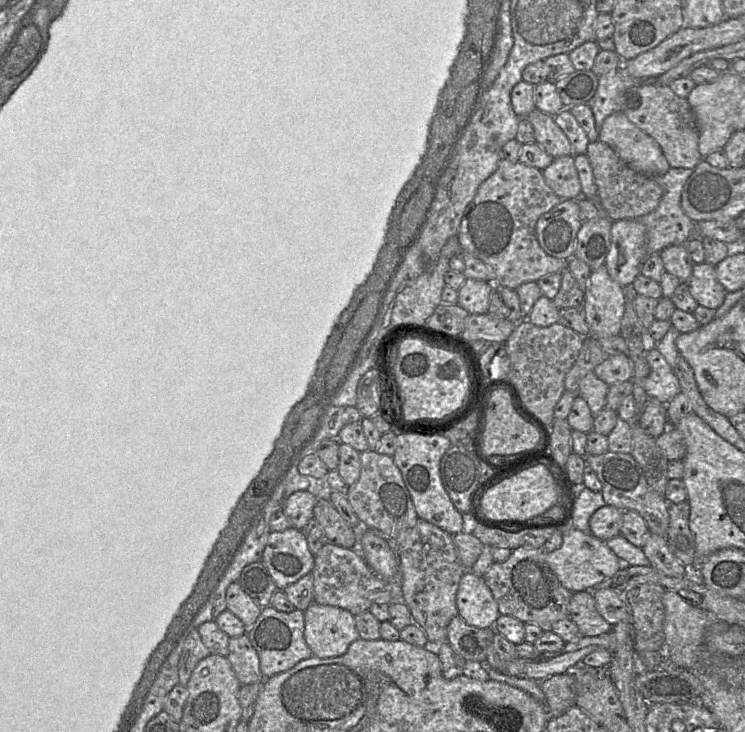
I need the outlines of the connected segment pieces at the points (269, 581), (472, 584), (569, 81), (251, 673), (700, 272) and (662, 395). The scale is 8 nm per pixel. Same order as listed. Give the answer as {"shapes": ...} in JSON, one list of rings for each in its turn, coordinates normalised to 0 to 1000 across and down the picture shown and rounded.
{"shapes":[[[[352,766],[328,775],[319,796],[350,831],[361,828],[373,807],[372,799]]],[[[632,779],[619,788],[612,810],[615,840],[627,852],[642,858],[660,858],[672,840],[668,824],[648,787]]],[[[772,96],[745,112],[757,148],[788,142],[803,117],[801,104],[795,96]]],[[[329,866],[309,872],[303,896],[323,936],[353,933],[346,892]]],[[[946,358],[933,361],[923,385],[915,387],[922,387],[928,403],[940,418],[958,423],[964,422],[970,415],[976,402],[974,395],[962,380],[960,363]]],[[[882,474],[868,481],[867,490],[872,508],[864,520],[864,531],[871,545],[895,553],[914,534],[910,518]]]]}

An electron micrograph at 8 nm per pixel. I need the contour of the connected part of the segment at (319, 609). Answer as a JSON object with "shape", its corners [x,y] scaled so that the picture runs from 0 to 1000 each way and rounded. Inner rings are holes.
{"shape":[[[419,822],[408,836],[408,870],[419,896],[442,899],[459,896],[468,881],[482,872],[477,857],[477,842],[467,833],[451,828]]]}

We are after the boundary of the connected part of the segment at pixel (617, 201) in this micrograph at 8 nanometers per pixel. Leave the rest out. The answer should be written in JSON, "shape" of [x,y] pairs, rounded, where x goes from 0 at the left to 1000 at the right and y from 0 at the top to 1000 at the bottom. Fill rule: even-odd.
{"shape":[[[805,191],[792,194],[785,210],[796,234],[804,280],[819,301],[855,299],[882,284],[890,268],[885,242],[850,232],[817,198]]]}

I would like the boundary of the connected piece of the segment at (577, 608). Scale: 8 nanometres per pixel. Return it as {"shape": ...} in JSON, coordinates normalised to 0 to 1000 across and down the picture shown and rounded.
{"shape":[[[795,807],[768,810],[762,844],[774,854],[783,870],[804,869],[816,865],[821,858],[801,835]]]}

